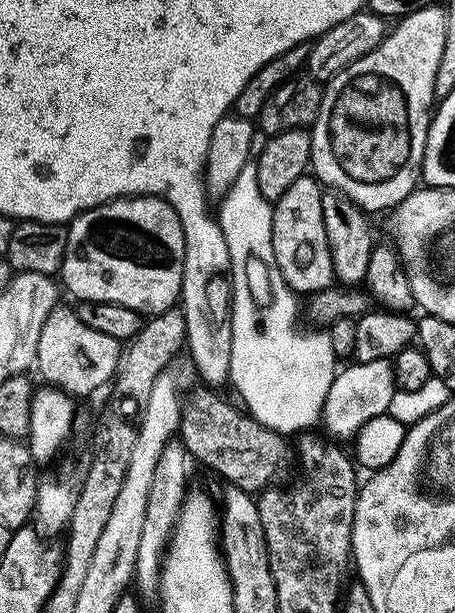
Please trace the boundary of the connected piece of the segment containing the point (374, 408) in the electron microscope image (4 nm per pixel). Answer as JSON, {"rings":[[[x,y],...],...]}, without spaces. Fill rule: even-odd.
{"rings":[[[382,361],[353,362],[352,365],[342,367],[336,377],[333,378],[331,389],[324,402],[324,410],[321,417],[321,424],[332,435],[332,439],[352,439],[358,431],[374,419],[375,416],[388,413],[390,402],[393,396],[393,389],[396,387],[396,377],[390,372],[383,372]]]}

